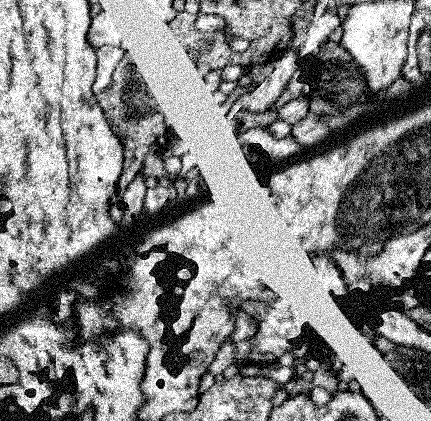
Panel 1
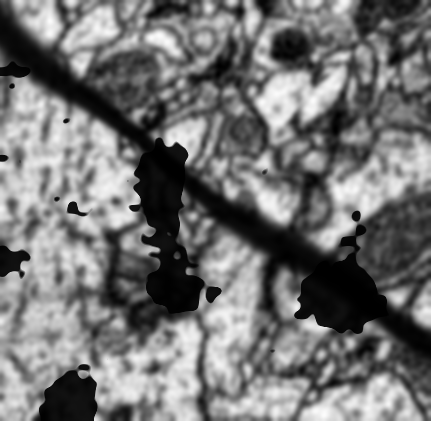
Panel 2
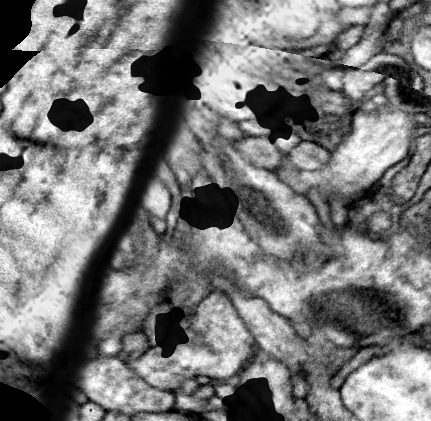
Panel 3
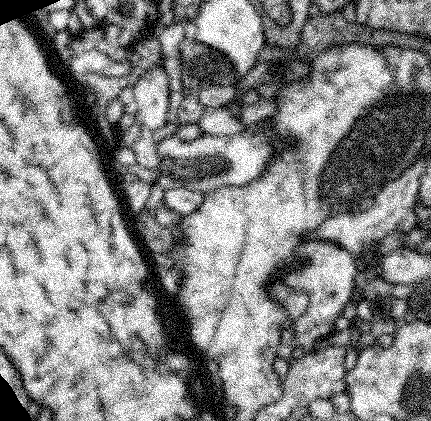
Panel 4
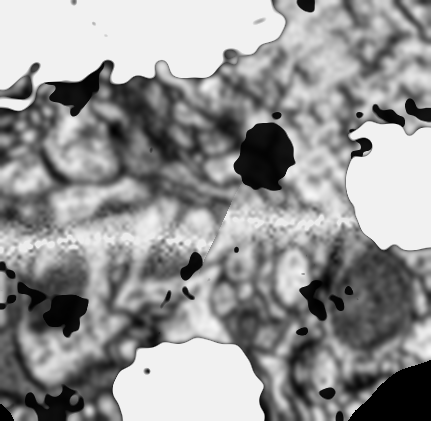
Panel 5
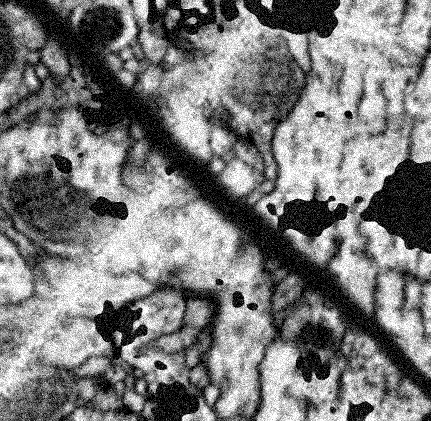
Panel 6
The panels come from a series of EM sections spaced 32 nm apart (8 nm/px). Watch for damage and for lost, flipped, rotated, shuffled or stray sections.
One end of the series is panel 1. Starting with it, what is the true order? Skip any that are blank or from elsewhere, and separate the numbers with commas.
1, 4, 2, 6, 3, 5

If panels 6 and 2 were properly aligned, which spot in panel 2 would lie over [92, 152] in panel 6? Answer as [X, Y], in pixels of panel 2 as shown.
[365, 182]

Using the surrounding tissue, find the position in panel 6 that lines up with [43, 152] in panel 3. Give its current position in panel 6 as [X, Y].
[397, 280]

